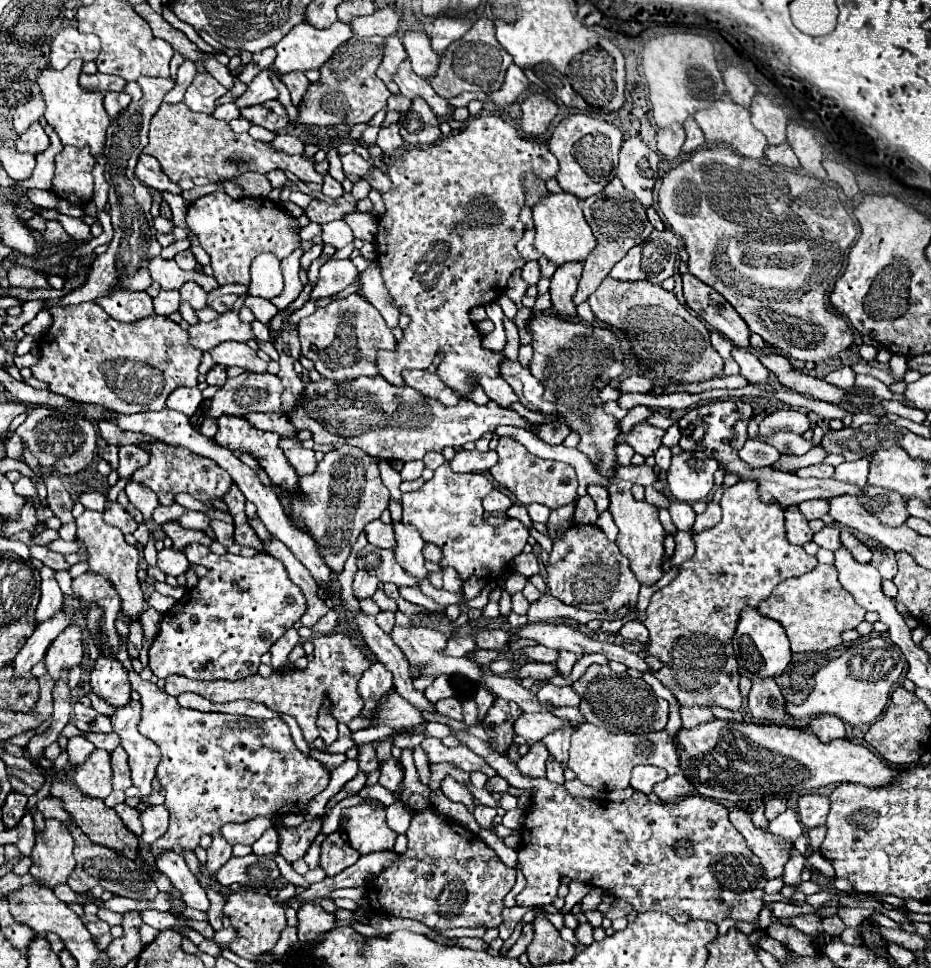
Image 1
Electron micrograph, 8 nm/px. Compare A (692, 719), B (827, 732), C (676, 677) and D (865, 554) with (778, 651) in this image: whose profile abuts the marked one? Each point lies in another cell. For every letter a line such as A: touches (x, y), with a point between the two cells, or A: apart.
A: apart
B: apart
C: touches (734, 634)
D: apart

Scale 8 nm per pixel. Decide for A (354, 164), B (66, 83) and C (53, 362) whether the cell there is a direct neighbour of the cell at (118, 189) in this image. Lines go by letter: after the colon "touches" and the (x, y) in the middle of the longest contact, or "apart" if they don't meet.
A: apart
B: touches (106, 136)
C: touches (72, 304)

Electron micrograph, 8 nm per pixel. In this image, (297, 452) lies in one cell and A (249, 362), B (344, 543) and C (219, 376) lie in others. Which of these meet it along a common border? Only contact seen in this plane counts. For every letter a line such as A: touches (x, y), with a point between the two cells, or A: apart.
A: apart
B: touches (309, 473)
C: apart

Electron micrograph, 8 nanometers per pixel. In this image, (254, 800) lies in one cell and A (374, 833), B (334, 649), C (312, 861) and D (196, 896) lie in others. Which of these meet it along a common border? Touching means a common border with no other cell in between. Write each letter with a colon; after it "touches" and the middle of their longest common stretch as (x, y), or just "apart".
A: apart
B: touches (169, 693)
C: apart
D: touches (169, 851)

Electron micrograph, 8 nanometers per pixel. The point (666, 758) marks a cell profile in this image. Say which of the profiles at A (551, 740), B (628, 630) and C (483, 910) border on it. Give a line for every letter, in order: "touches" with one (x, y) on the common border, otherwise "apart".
A: touches (569, 747)
B: apart
C: apart

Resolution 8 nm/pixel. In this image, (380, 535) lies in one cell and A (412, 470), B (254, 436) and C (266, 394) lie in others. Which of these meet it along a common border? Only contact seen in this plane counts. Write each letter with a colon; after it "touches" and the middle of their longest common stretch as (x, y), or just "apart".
A: apart
B: apart
C: apart

